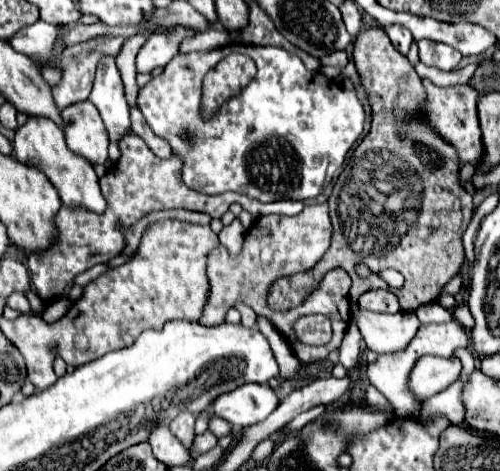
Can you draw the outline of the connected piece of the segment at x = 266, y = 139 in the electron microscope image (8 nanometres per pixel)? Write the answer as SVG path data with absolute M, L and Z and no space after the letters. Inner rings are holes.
M231 43L231 45L225 45L225 47L217 47L217 49L211 49L211 51L191 51L191 53L185 53L185 55L179 55L175 57L175 61L171 61L163 71L161 75L153 77L145 87L139 89L139 109L145 117L145 121L149 123L149 127L153 129L153 133L161 139L165 139L169 145L171 145L171 151L181 157L183 161L183 183L197 191L197 193L203 193L203 195L219 195L219 193L225 193L225 191L235 191L235 193L243 193L247 197L253 197L253 199L259 199L259 201L281 201L281 199L297 199L297 201L303 201L303 199L313 199L321 193L323 189L323 181L327 177L327 169L329 165L337 159L337 165L339 161L345 161L345 155L347 151L355 145L355 141L359 139L359 135L363 133L363 125L365 125L365 111L363 111L363 105L357 97L355 91L347 91L343 87L339 87L335 81L327 79L323 73L311 73L305 69L303 61L299 57L295 57L293 53L281 49L281 47L259 47L259 45L245 45L245 43ZM229 53L243 53L243 55L249 55L255 65L257 65L257 75L251 79L251 83L239 91L237 95L233 95L229 101L225 101L219 111L211 117L211 119L203 119L201 117L201 109L195 107L195 101L201 101L201 83L203 83L203 77L207 75L207 71L211 67L215 67L223 57L227 57ZM181 133L193 133L193 143L185 143L181 139Z

